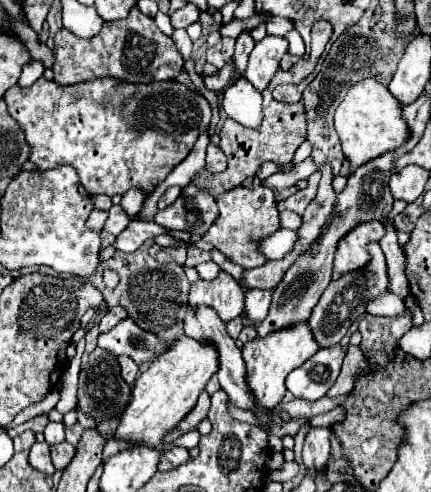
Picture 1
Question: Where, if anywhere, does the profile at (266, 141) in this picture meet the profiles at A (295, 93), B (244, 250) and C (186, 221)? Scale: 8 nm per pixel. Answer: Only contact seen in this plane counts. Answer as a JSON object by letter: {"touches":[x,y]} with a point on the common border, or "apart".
{"A":{"touches":[283,100]},"B":{"touches":[228,190]},"C":{"touches":[203,190]}}

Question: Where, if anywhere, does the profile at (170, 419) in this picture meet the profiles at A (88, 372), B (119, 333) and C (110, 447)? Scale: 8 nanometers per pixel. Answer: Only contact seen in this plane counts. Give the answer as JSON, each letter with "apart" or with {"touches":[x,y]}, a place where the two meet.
{"A":{"touches":[128,403]},"B":{"touches":[161,353]},"C":{"touches":[123,440]}}

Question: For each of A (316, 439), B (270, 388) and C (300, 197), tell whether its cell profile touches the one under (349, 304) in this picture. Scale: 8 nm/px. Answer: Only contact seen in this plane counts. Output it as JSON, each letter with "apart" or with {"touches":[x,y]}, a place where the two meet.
{"A":"apart","B":{"touches":[312,335]},"C":"apart"}

